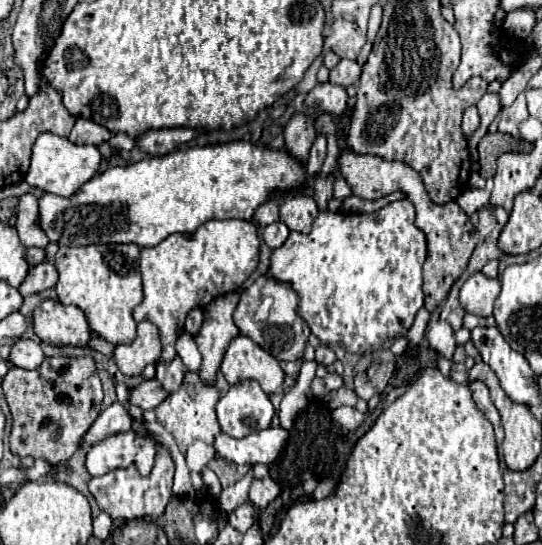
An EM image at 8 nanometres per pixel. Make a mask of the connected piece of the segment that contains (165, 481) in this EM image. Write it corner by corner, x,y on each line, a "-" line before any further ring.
156,443
156,463
150,471
150,475
142,477
136,469
136,465
128,465
124,469
114,469
102,477
92,477
88,483
88,489
92,497
96,499
98,507
106,511
114,521
132,521
132,519
158,519
166,505
172,499
172,477
174,477
174,461
170,455
170,449
162,443

